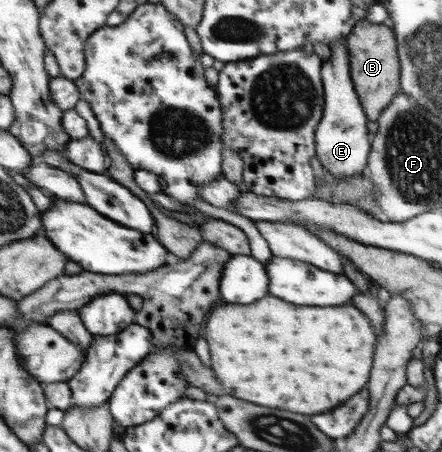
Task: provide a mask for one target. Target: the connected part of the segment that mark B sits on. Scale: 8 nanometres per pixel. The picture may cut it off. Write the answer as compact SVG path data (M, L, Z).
M363 19L355 25L350 36L347 37L347 47L349 48L351 76L360 102L363 102L363 108L369 120L378 122L381 113L388 109L392 99L400 92L400 38L395 38L394 31L386 23L373 23Z

